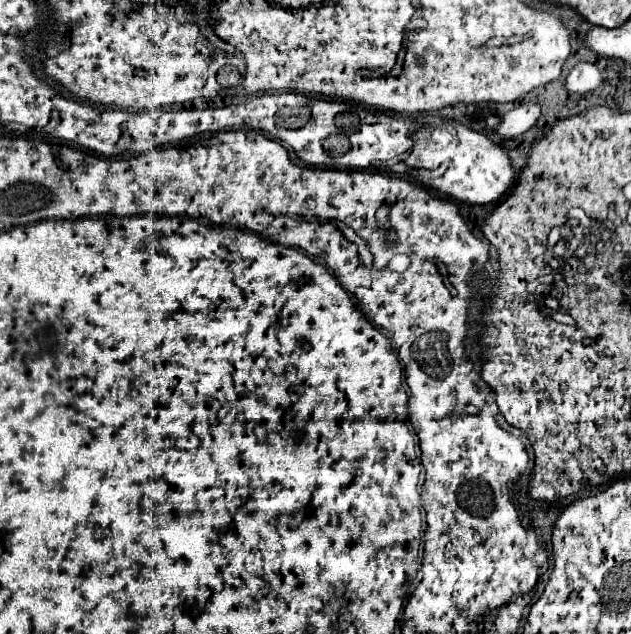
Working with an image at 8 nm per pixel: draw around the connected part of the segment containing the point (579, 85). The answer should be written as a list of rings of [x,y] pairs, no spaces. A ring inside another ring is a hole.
[[[577,63],[567,77],[567,89],[573,93],[589,93],[601,85],[605,85],[605,77],[593,63]]]

